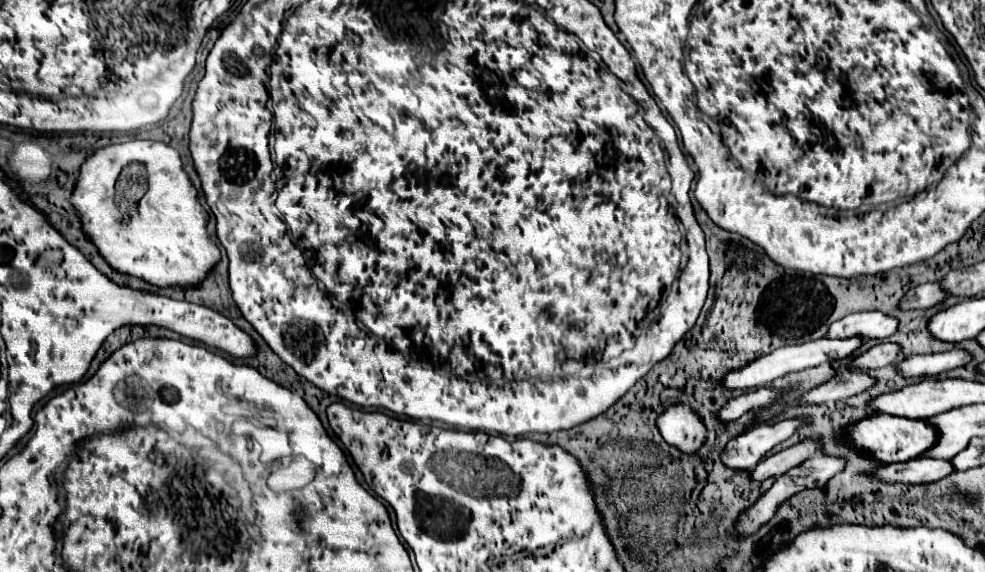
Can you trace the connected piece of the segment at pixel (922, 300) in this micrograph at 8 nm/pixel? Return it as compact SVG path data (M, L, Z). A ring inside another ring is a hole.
M925 283L919 287L913 287L905 297L903 297L903 309L929 309L935 307L937 303L945 301L949 295L941 287L941 283Z

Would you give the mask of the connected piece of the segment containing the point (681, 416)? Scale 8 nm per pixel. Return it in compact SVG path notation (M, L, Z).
M673 403L657 417L661 437L685 455L695 455L707 441L707 427L701 415L685 403Z

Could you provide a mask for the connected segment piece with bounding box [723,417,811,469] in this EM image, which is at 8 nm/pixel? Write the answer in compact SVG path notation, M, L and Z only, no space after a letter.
M807 417L783 419L773 425L757 425L731 439L723 451L723 461L735 469L753 469L775 445L789 439L799 427L811 423Z

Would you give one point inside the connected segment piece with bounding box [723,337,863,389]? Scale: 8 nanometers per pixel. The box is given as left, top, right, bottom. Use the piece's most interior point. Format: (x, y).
(762, 371)

